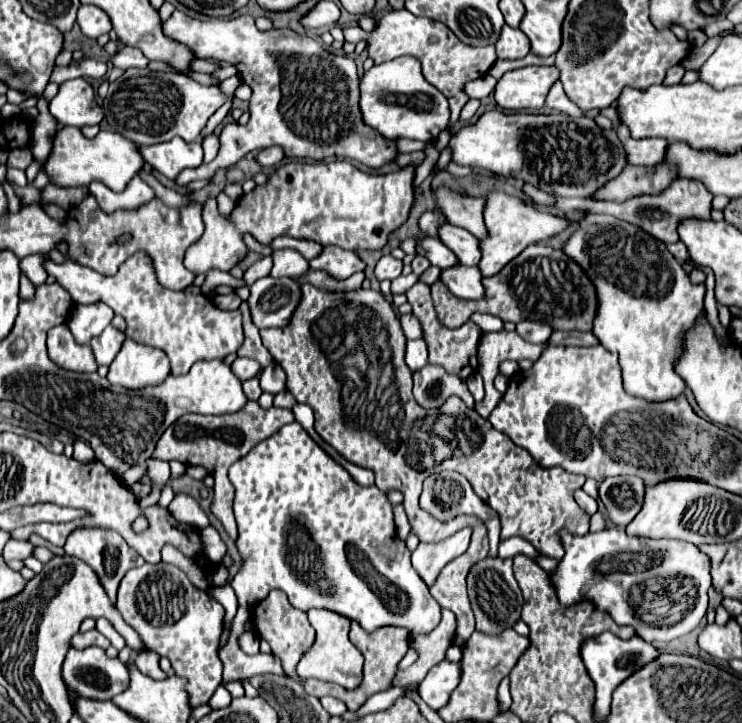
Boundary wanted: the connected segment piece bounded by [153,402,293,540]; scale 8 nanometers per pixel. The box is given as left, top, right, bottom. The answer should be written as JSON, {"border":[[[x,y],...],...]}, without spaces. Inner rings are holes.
{"border":[[[247,402],[247,406],[233,414],[223,416],[201,416],[201,414],[185,414],[177,420],[177,424],[171,424],[165,434],[159,438],[157,448],[153,452],[153,458],[157,460],[179,460],[187,466],[201,464],[205,466],[214,479],[213,504],[211,512],[223,522],[227,534],[235,540],[237,538],[237,522],[233,516],[233,498],[235,488],[227,480],[227,470],[233,462],[243,458],[253,446],[273,436],[283,424],[293,422],[293,412],[287,408],[269,408],[263,410],[257,402]]]}

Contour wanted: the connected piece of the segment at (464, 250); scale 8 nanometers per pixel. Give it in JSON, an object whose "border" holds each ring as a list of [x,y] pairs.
{"border":[[[445,224],[439,228],[439,240],[455,252],[455,256],[459,258],[461,264],[467,264],[467,266],[479,264],[479,260],[481,260],[479,240],[473,234],[469,234],[467,230]]]}

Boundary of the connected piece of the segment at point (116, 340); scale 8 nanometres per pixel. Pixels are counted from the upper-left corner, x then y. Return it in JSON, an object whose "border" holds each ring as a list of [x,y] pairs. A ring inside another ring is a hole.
{"border":[[[109,324],[109,328],[105,328],[105,332],[101,332],[101,336],[93,338],[91,340],[91,348],[93,348],[97,364],[109,366],[113,362],[113,358],[117,356],[117,352],[119,352],[119,348],[121,348],[125,338],[127,338],[125,332],[117,330],[111,324]]]}

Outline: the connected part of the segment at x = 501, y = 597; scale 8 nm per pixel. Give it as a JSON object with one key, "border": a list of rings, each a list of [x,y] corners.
{"border":[[[499,556],[483,558],[479,560],[467,576],[467,588],[469,588],[469,600],[475,612],[477,630],[485,634],[499,634],[501,630],[513,626],[521,616],[523,596],[517,586],[517,580],[511,570],[511,560],[501,560]]]}

